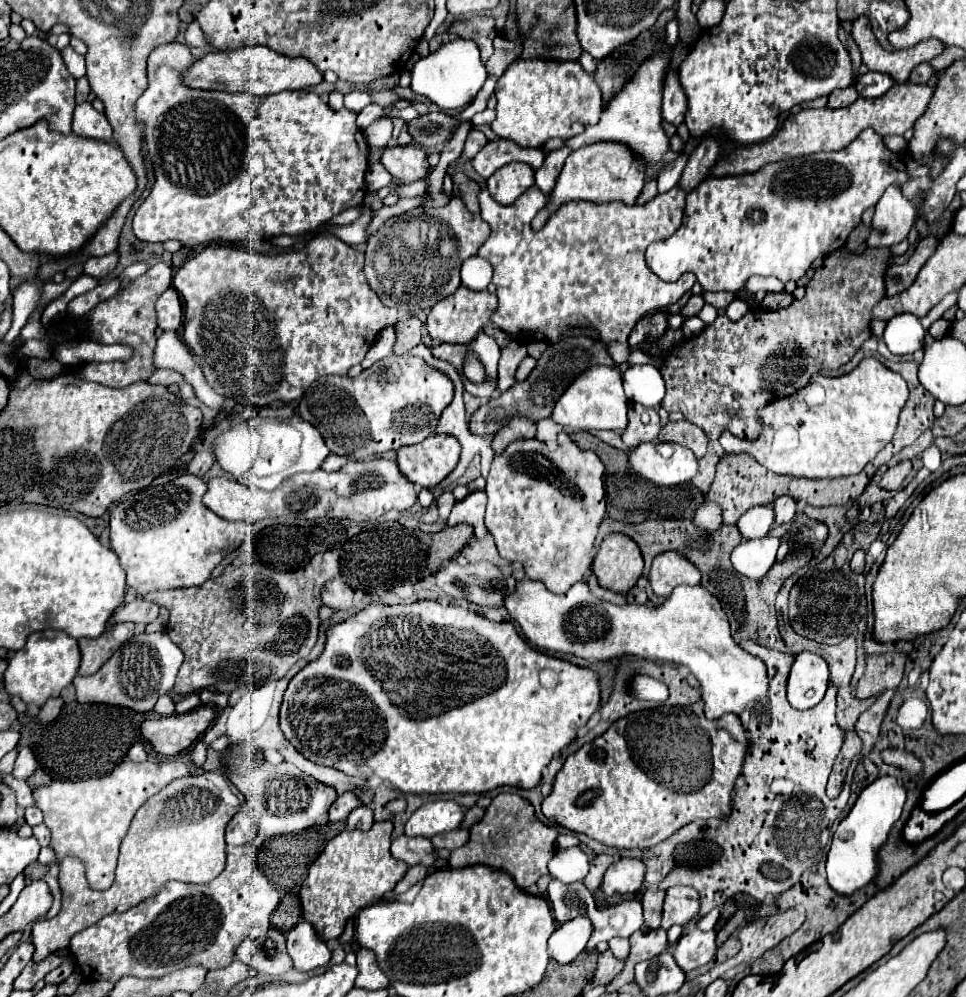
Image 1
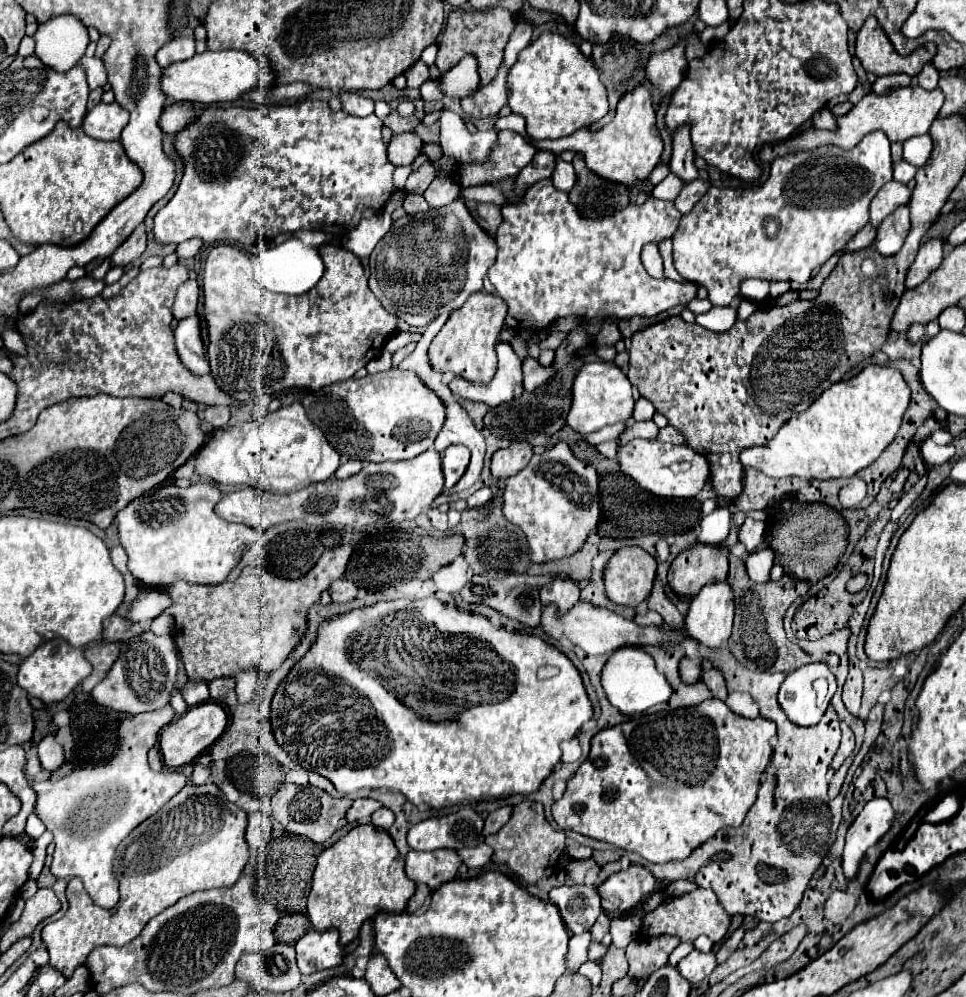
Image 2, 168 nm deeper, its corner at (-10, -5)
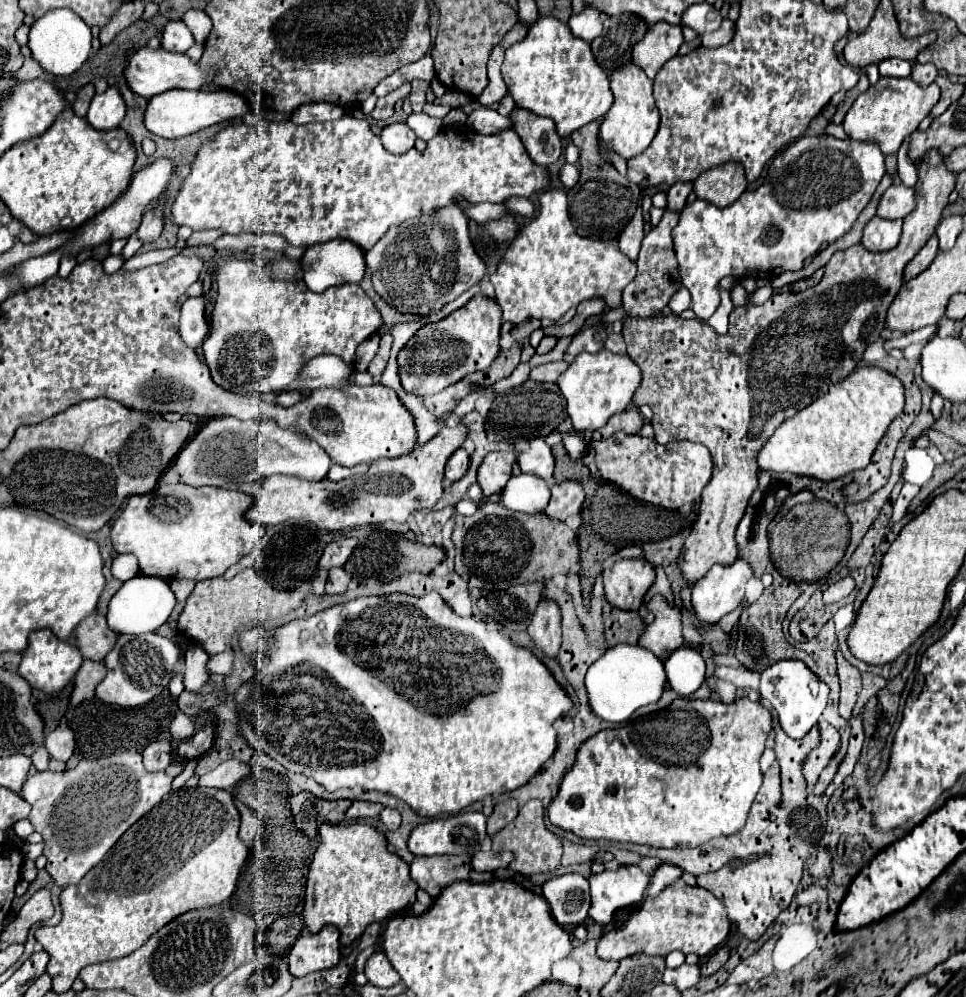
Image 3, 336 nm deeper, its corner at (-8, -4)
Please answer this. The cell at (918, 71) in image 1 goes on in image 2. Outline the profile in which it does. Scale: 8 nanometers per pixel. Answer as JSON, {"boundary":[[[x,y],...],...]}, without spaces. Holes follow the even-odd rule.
{"boundary":[[[927,64],[919,76],[917,76],[917,84],[925,90],[933,90],[937,88],[937,82],[939,82],[939,70],[933,66],[933,64]]]}

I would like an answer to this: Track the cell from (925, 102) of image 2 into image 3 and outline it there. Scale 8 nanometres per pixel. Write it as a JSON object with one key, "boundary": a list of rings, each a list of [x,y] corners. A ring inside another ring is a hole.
{"boundary":[[[881,77],[865,93],[861,93],[845,115],[843,127],[851,139],[857,141],[875,141],[883,155],[897,153],[905,137],[909,137],[925,115],[939,101],[939,87],[931,83],[929,87],[919,87],[911,77]]]}

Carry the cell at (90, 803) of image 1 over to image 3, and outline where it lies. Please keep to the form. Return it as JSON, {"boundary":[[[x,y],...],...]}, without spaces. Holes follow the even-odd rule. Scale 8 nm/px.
{"boundary":[[[135,749],[101,759],[83,759],[75,769],[63,773],[41,771],[33,777],[27,777],[21,789],[21,797],[33,807],[27,819],[31,821],[33,829],[43,835],[43,855],[47,857],[45,869],[55,879],[55,883],[59,887],[79,883],[83,875],[93,869],[103,859],[103,855],[119,841],[119,837],[171,791],[171,781],[173,779],[165,773],[145,771],[141,763],[141,753]]]}

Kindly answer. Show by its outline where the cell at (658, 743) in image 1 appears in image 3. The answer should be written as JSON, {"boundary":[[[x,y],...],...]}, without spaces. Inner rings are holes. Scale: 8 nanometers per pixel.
{"boundary":[[[741,697],[733,703],[721,703],[713,699],[675,699],[669,707],[655,711],[651,715],[631,719],[621,727],[603,729],[595,737],[589,737],[577,751],[577,759],[573,767],[567,771],[559,785],[559,793],[549,805],[549,819],[553,825],[575,833],[583,839],[605,839],[617,843],[637,843],[637,845],[651,845],[651,847],[699,847],[715,837],[727,837],[743,829],[751,803],[761,787],[761,771],[759,759],[765,749],[765,737],[771,731],[771,713],[763,703],[753,703],[747,697]]]}

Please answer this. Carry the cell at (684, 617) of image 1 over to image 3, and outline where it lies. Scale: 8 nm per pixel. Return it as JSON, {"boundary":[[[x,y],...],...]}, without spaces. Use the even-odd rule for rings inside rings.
{"boundary":[[[737,557],[731,565],[713,565],[693,587],[693,609],[701,621],[717,623],[745,597],[745,585],[753,577],[751,565]]]}

